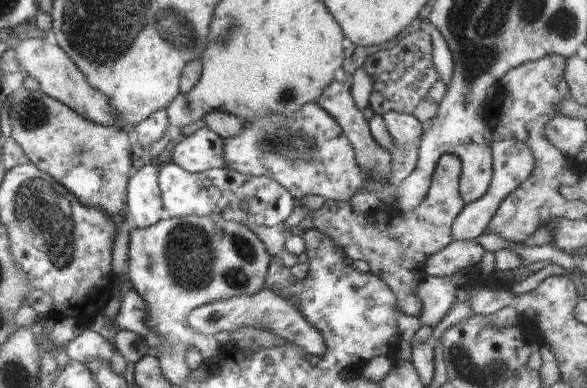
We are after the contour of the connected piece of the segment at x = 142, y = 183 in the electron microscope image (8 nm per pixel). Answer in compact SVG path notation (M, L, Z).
M147 163L128 179L126 209L137 228L146 228L166 218L158 186L159 165Z

